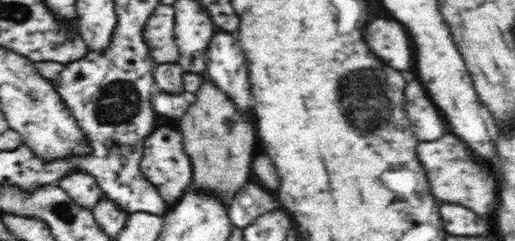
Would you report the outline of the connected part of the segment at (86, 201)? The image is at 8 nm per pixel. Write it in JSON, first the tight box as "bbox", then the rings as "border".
{"bbox":[57,171,103,211],"border":[[[83,171],[71,172],[63,176],[57,184],[69,194],[74,203],[89,211],[95,209],[103,195],[96,179]]]}

